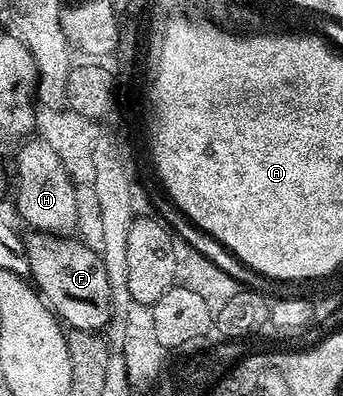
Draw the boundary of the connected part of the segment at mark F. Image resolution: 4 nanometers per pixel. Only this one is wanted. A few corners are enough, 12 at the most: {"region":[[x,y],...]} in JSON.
{"region":[[25,235],[29,277],[70,330],[102,332],[110,274],[98,250]]}

